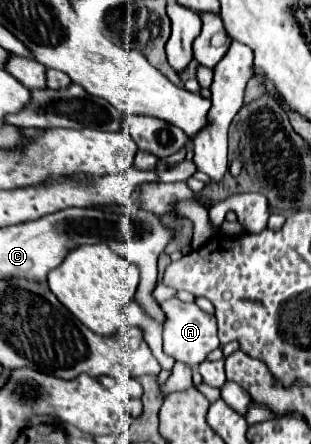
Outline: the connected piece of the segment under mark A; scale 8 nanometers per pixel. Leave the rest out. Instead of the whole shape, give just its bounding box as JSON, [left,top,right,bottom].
[162,298,220,368]

